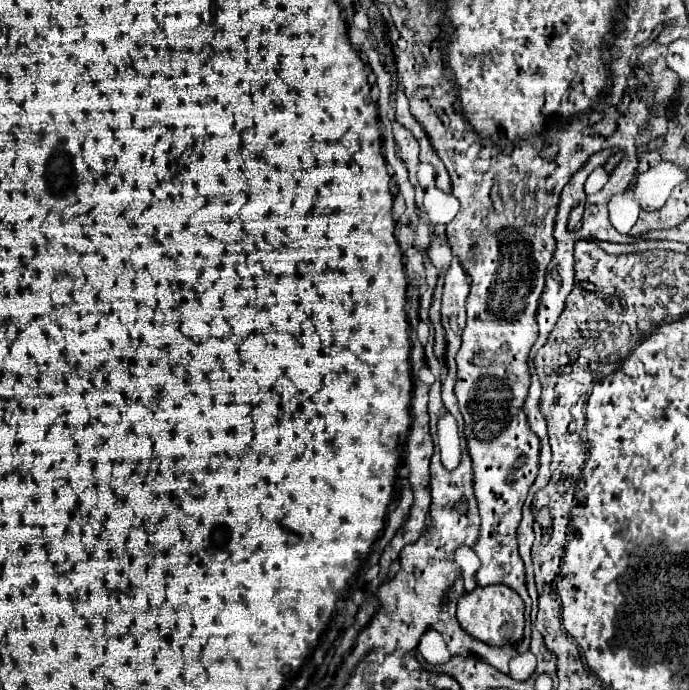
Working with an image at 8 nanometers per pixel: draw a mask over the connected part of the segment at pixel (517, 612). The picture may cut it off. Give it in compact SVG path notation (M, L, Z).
M490 584L490 586L476 586L472 592L466 592L458 600L456 618L460 626L474 638L484 640L492 646L516 644L522 640L524 630L524 600L508 588L506 584Z

